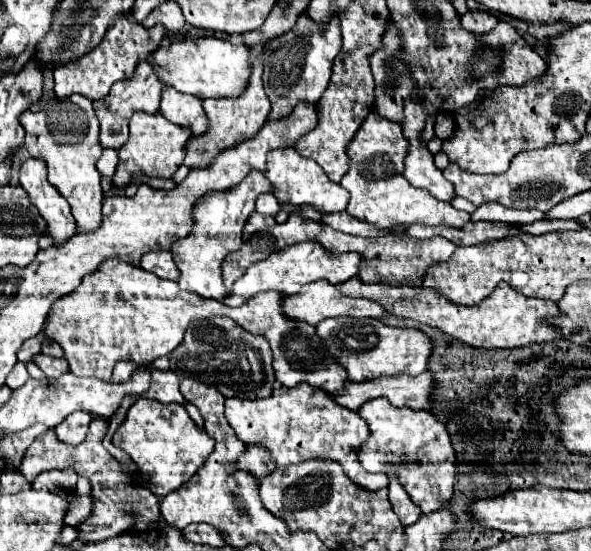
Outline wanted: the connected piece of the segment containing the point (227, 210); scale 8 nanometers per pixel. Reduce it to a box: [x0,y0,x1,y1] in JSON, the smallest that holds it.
[171,170,271,298]

